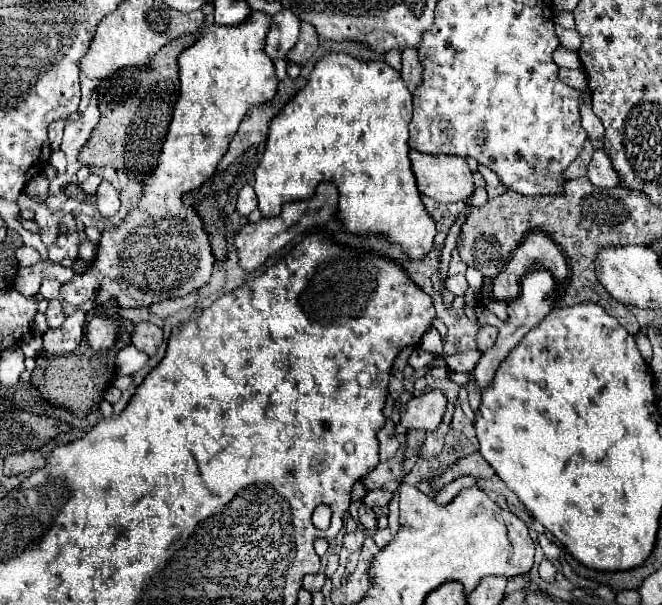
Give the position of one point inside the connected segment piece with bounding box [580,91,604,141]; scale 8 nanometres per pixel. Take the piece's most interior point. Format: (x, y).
(590, 122)

